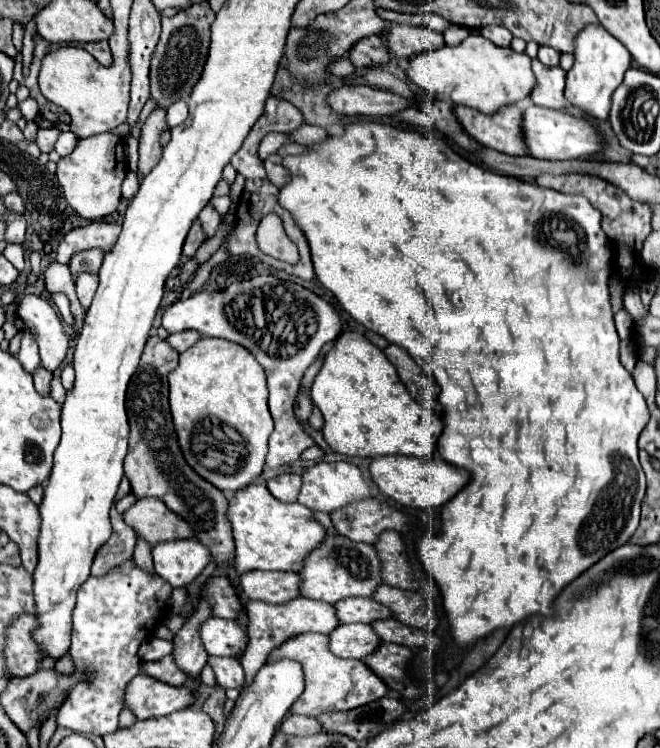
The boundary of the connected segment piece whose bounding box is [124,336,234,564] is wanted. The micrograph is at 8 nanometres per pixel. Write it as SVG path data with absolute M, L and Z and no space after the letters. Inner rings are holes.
M158 336L146 342L146 348L140 358L140 366L134 372L128 384L126 410L130 420L130 442L128 456L124 458L124 472L130 480L132 494L136 498L156 496L172 512L186 518L196 532L196 540L210 548L210 554L216 562L234 562L234 538L232 526L226 516L228 500L218 492L210 482L202 480L182 458L172 416L168 410L168 374L178 366L178 352ZM156 370L156 372L150 372Z

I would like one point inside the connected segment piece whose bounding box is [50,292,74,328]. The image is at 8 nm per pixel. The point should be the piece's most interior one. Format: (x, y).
(59, 299)

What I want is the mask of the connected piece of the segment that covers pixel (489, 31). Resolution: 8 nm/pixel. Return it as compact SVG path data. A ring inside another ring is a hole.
M486 26L486 28L480 30L480 34L484 38L488 38L492 44L502 46L502 48L508 48L510 42L512 42L512 34L506 28L502 28L502 26Z

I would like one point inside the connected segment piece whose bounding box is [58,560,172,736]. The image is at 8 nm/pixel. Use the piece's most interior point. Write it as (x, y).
(115, 613)

